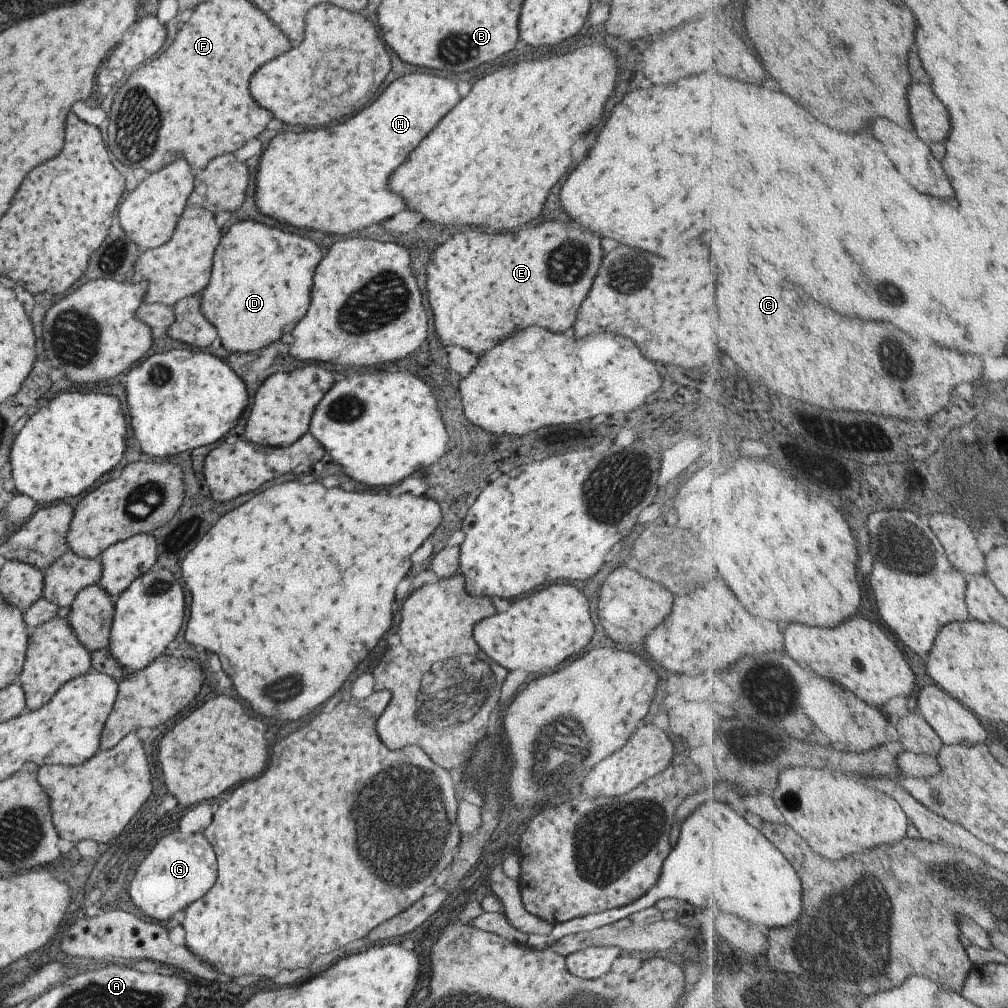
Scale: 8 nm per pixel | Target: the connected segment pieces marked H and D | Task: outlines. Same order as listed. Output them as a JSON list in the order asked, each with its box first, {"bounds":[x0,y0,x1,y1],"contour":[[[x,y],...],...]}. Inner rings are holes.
[{"bounds":[255,72,459,236],"contour":[[[413,72],[390,82],[367,108],[341,124],[303,132],[279,132],[263,150],[257,166],[255,206],[263,216],[269,216],[281,224],[321,230],[332,235],[345,236],[371,224],[381,224],[403,208],[403,200],[387,190],[387,176],[397,168],[397,164],[406,160],[407,152],[410,153],[457,102],[459,92],[451,80],[425,72]]]},{"bounds":[199,222,321,352],"contour":[[[237,222],[227,228],[215,247],[210,277],[199,292],[199,312],[215,330],[217,341],[227,352],[253,352],[291,332],[296,322],[303,318],[310,301],[311,278],[321,252],[311,240],[293,232],[283,232],[259,222]]]}]

